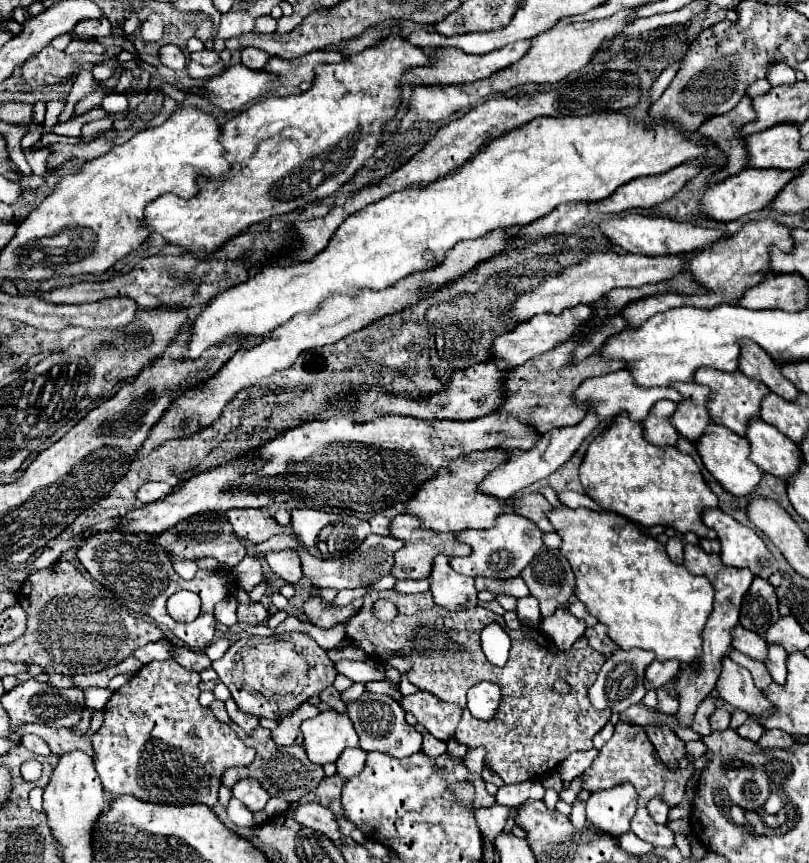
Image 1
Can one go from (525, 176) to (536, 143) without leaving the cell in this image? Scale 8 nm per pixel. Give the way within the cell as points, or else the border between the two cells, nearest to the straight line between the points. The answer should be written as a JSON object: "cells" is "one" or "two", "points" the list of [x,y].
{"cells":"one","points":[[532,160]]}

